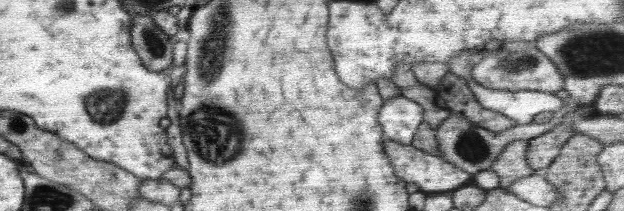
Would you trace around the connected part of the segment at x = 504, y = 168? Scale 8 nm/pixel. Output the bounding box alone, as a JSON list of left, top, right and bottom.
[489,140,540,190]

